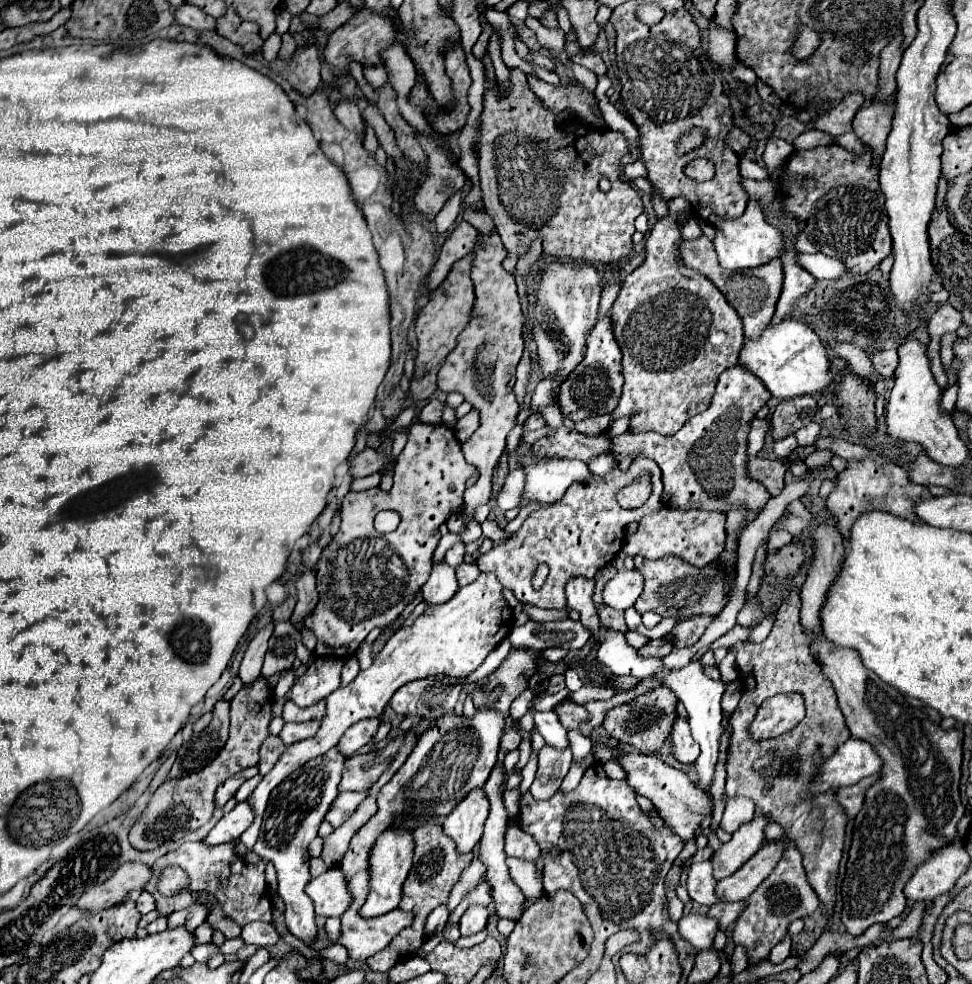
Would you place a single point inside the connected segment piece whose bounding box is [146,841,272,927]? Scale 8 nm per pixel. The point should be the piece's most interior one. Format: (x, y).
(240, 887)

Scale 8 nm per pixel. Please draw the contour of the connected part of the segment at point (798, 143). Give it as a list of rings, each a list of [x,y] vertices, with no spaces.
[[[811,129],[799,135],[793,142],[796,150],[813,149],[821,145],[831,145],[836,143],[832,135],[817,129]]]

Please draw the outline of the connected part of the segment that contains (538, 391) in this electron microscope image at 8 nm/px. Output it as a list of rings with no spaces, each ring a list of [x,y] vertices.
[[[551,378],[542,380],[536,386],[534,394],[531,399],[531,412],[538,414],[539,407],[551,405],[553,402]]]

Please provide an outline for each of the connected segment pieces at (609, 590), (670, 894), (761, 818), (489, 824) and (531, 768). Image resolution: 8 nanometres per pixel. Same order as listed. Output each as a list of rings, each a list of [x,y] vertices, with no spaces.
[[[618,553],[614,557],[612,565],[618,569],[618,573],[604,587],[604,603],[620,611],[626,611],[628,607],[632,607],[644,589],[644,577],[634,569],[626,571],[622,565],[624,557],[626,557],[624,553]]]
[[[666,891],[666,897],[668,897],[668,903],[670,903],[670,919],[678,923],[678,921],[682,919],[682,909],[684,909],[684,905],[682,905],[682,901],[676,897],[674,891]]]
[[[756,815],[750,823],[732,833],[732,839],[724,843],[712,857],[716,879],[724,879],[738,871],[762,847],[766,839],[764,829],[768,823],[772,823],[770,815]]]
[[[502,759],[496,761],[486,785],[484,785],[484,791],[488,795],[488,801],[490,801],[490,815],[484,823],[484,835],[480,839],[480,849],[478,849],[478,859],[482,861],[482,865],[486,867],[486,875],[484,875],[484,881],[490,885],[490,895],[492,895],[492,901],[496,905],[496,913],[498,917],[508,917],[508,919],[520,919],[522,915],[522,903],[524,903],[524,895],[522,891],[518,891],[518,887],[512,883],[510,875],[508,875],[508,867],[506,867],[506,853],[504,853],[504,835],[506,835],[506,829],[508,829],[508,811],[506,811],[506,805],[504,805],[504,781],[506,781],[506,767],[502,765]]]
[[[534,753],[530,755],[530,761],[526,763],[526,767],[522,769],[522,783],[520,783],[520,795],[524,795],[524,793],[528,793],[528,789],[530,789],[530,785],[532,785],[532,781],[534,781],[534,775],[536,775],[536,757],[534,757]]]

